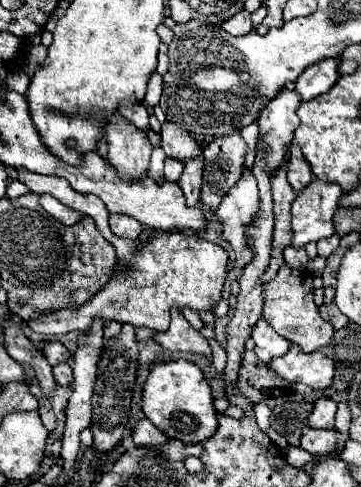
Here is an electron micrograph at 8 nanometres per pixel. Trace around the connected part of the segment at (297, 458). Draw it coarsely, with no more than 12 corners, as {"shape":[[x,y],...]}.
{"shape":[[288,447],[286,461],[292,467],[316,465],[318,457],[302,447]]}

